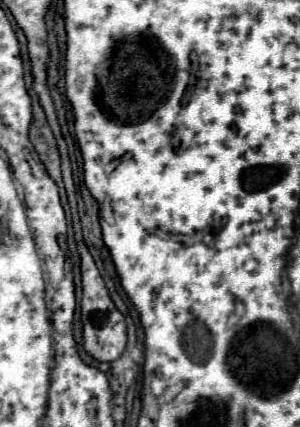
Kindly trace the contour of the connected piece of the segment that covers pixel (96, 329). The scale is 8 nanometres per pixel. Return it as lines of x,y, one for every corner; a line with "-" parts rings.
81,256
81,284
83,284
83,296
81,296
81,320
83,320
83,348
85,352
99,360
99,362
113,362
121,356
127,334
125,334
125,318
117,312
113,300
107,294
107,288
99,276
99,270
91,256

